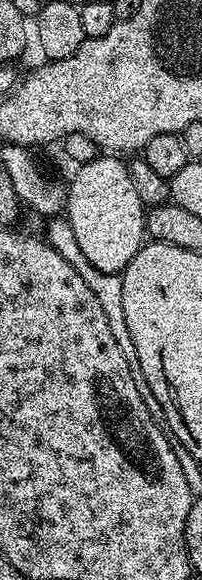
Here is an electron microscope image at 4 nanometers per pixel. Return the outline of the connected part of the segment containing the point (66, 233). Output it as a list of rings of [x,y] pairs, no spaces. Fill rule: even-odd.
[[[63,215],[51,217],[47,224],[48,229],[42,232],[43,239],[55,252],[62,254],[62,258],[66,258],[66,262],[70,262],[70,266],[74,266],[74,270],[78,270],[78,274],[82,274],[86,286],[90,286],[90,290],[94,290],[94,298],[98,298],[98,302],[102,302],[102,310],[106,310],[110,330],[114,330],[114,342],[118,342],[118,350],[122,350],[126,362],[130,362],[130,374],[134,378],[134,386],[138,386],[138,395],[141,396],[142,402],[146,402],[146,410],[150,410],[152,417],[161,426],[166,425],[166,414],[162,410],[162,402],[158,402],[158,398],[154,398],[150,386],[146,386],[146,378],[142,374],[142,365],[138,363],[138,353],[134,350],[134,341],[130,339],[130,330],[126,327],[126,310],[122,307],[120,276],[115,272],[103,272],[94,266],[90,266],[86,254],[82,254],[82,250],[78,247],[78,238],[74,238],[74,230],[70,226],[70,222]]]

